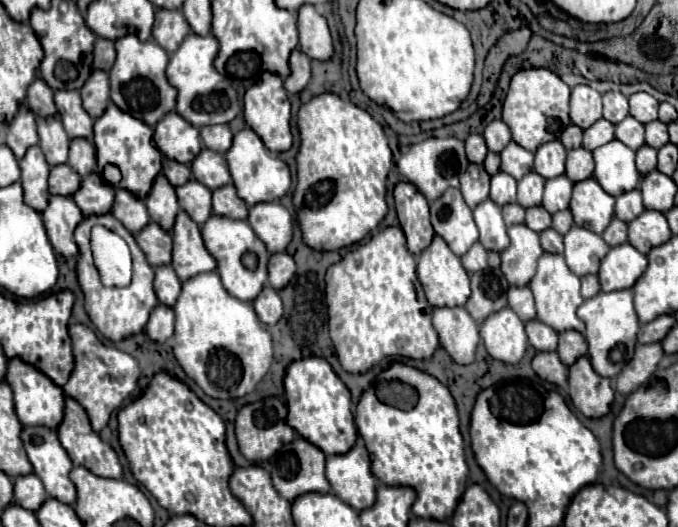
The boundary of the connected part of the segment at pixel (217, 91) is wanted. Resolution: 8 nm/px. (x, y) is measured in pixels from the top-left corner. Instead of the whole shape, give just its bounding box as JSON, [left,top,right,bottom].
[167,33,241,129]

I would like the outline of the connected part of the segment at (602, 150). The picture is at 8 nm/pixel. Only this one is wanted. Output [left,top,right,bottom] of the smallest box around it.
[593,141,641,197]

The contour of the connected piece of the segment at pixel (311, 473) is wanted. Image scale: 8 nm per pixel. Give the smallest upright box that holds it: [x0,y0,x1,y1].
[269,437,329,501]

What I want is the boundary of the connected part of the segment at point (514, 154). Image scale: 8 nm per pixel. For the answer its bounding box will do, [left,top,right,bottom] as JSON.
[501,141,533,181]

